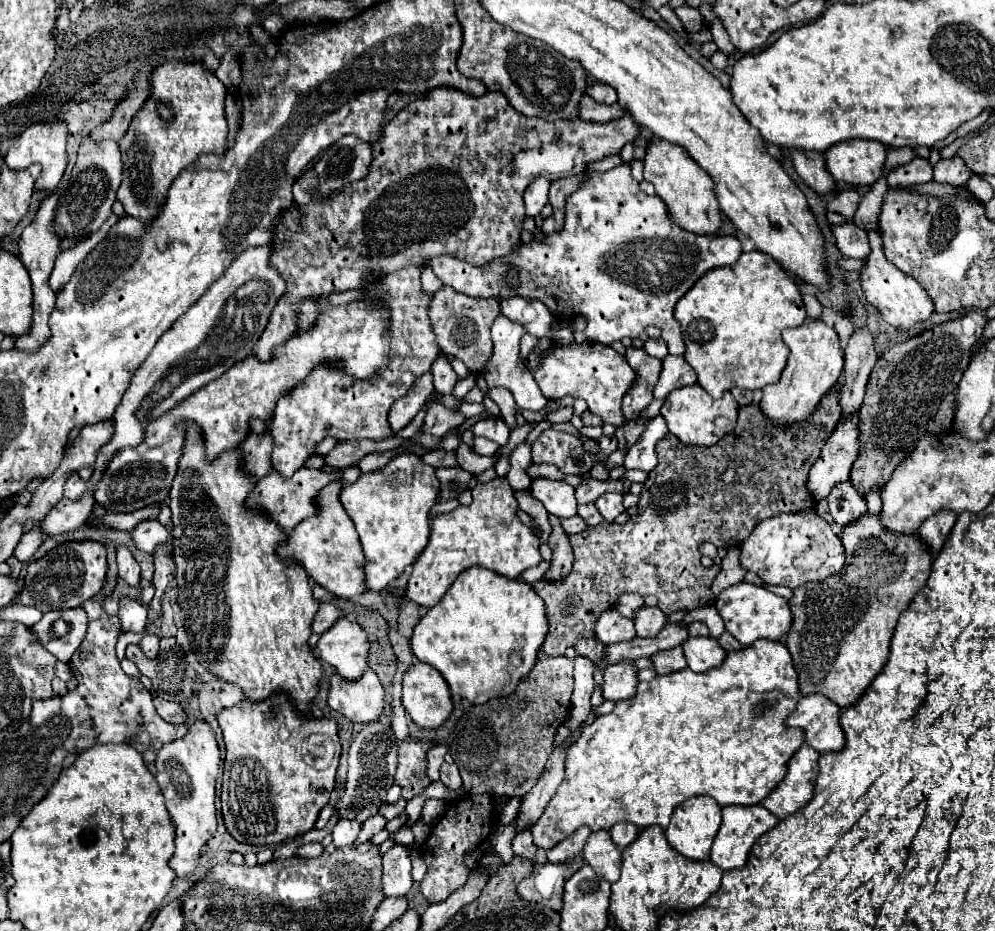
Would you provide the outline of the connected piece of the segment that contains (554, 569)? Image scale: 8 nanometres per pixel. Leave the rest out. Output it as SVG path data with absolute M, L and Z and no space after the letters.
M550 516L550 524L552 524L552 534L550 534L548 546L552 550L552 560L550 560L550 568L546 570L542 580L558 582L558 580L564 580L570 574L574 558L572 558L572 548L568 544L568 536L562 534L560 518Z

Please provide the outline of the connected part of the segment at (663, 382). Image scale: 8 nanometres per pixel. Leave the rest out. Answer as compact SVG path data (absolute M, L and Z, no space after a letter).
M666 356L662 360L662 374L654 386L654 400L664 400L668 392L694 384L696 376L690 364L686 364L684 356Z

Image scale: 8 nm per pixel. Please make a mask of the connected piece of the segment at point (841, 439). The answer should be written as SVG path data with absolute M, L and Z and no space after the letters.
M854 412L838 422L810 470L808 488L814 500L824 500L834 484L850 478L850 468L860 450L858 438L858 412Z

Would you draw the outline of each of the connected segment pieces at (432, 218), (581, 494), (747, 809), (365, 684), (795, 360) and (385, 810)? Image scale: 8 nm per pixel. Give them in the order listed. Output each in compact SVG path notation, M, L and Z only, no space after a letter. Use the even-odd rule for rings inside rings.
M434 88L434 90L430 90L430 94L426 94L426 98L422 98L422 100L416 100L416 102L408 104L402 112L398 112L398 114L396 114L396 116L394 116L394 118L384 126L384 140L380 138L378 142L374 142L374 144L372 144L372 164L370 164L370 172L368 172L368 176L366 176L366 178L362 178L362 180L358 180L358 182L354 182L354 184L346 184L342 190L332 192L332 194L330 194L326 200L322 200L322 202L312 202L312 204L304 204L304 206L300 206L300 204L292 204L290 208L286 208L286 210L278 216L278 220L274 220L274 238L272 238L272 246L274 246L274 250L272 250L272 256L270 256L270 266L272 266L272 268L276 268L276 270L278 270L278 274L284 278L284 282L286 282L286 290L284 290L282 298L278 300L278 304L274 306L272 316L270 316L270 320L268 320L268 326L266 326L266 330L262 332L262 336L260 336L260 340L258 340L256 348L254 348L254 354L258 356L258 360L268 360L268 358L270 358L270 352L274 352L274 348L276 348L278 344L282 344L282 340L286 340L286 336L292 336L292 334L296 332L296 316L298 316L298 310L300 310L300 304L302 304L302 302L306 302L306 300L318 300L318 298L330 296L332 292L358 290L358 288L362 288L362 284L364 284L364 282L368 282L368 278L370 278L370 270L372 270L372 272L378 272L380 276L384 276L384 274L392 274L394 270L404 268L406 264L414 264L414 266L418 266L418 264L422 264L422 260L424 260L424 258L434 258L434 256L442 256L442 254L448 254L448 256L454 256L454 258L466 260L466 262L470 262L470 264L474 264L474 266L488 264L488 260L494 260L494 258L498 258L498 256L508 256L508 254L512 252L512 248L516 248L516 246L520 244L522 220L526 218L526 214L524 214L524 200L522 200L522 194L524 194L524 190L526 190L526 186L528 186L528 180L526 180L526 178L522 178L522 176L518 176L518 172L514 172L514 168L510 168L510 170L508 170L508 160L510 160L512 152L528 148L528 136L530 136L530 134L544 134L544 132L548 132L548 134L556 134L556 138L562 138L562 142L584 142L584 150L590 150L590 154L594 154L594 156L596 156L596 158L590 158L590 162L592 162L592 160L602 160L602 158L612 156L612 154L620 154L620 150L622 150L622 146L624 146L624 144L634 142L634 140L640 136L640 126L634 122L634 118L632 118L630 114L626 114L626 116L622 116L622 118L618 118L618 120L610 120L610 122L606 122L606 124L598 124L598 122L584 122L584 120L580 120L580 118L576 118L576 120L558 120L558 122L556 122L556 128L554 128L554 124L552 124L552 122L522 116L520 112L516 112L516 110L510 106L510 102L506 100L506 96L502 96L500 92L486 92L484 96L470 96L470 94L466 94L466 92L458 92L456 88ZM504 144L510 144L510 152L508 152L506 156L500 156L500 154L506 150L506 148L504 148Z
M586 474L586 482L576 488L576 500L578 500L578 504L588 504L606 492L622 492L622 480L602 482L602 480L590 478Z
M760 804L754 806L730 805L722 808L722 820L720 830L716 834L716 840L712 844L710 860L724 872L734 868L744 868L748 854L754 846L754 842L768 830L772 830L778 824L778 818L770 814L770 810L762 808Z
M372 670L354 684L346 684L346 680L338 680L338 676L330 678L328 706L350 722L376 722L384 712L384 702L384 688Z
M808 318L798 328L786 328L782 332L782 338L790 348L788 364L776 384L768 384L762 388L764 396L760 406L762 412L766 416L772 416L776 424L790 426L810 416L810 412L816 408L818 400L822 398L822 392L830 390L840 380L844 370L844 352L836 330L826 326L822 320Z
M401 798L397 804L384 804L384 806L381 806L379 813L384 816L387 821L390 821L404 811L406 804L406 800Z

